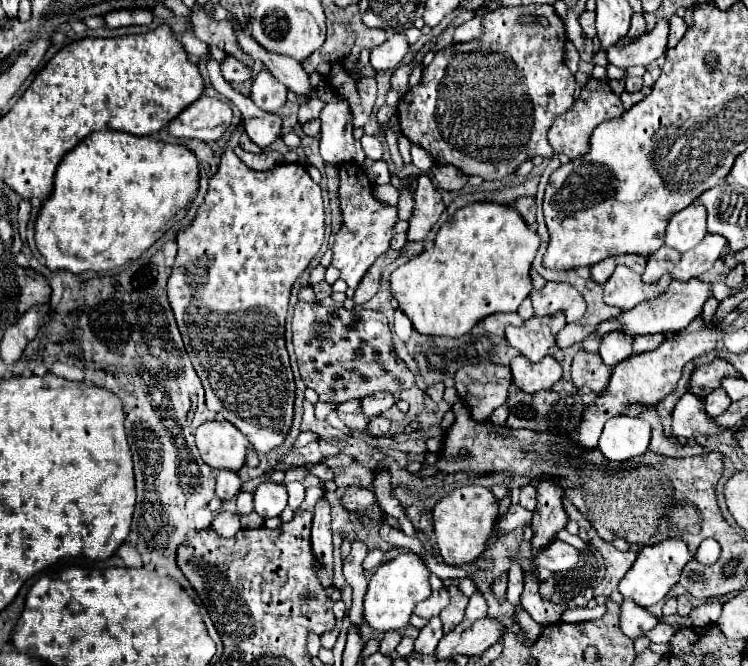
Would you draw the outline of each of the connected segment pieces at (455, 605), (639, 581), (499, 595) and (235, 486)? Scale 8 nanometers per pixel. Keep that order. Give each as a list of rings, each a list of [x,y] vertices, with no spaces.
[[[449,586],[447,590],[449,590],[449,596],[451,596],[451,602],[439,614],[445,634],[449,634],[449,630],[453,630],[465,618],[465,608],[467,608],[467,600],[469,600],[461,590],[457,590],[457,586]]]
[[[667,538],[653,546],[645,546],[639,550],[637,560],[633,562],[625,578],[619,582],[619,592],[623,594],[623,598],[629,598],[639,606],[649,608],[659,600],[663,600],[665,594],[679,582],[679,576],[689,560],[691,560],[691,554],[687,550],[687,544],[681,538]]]
[[[503,572],[499,578],[491,582],[491,592],[497,600],[503,600],[507,596],[507,572]]]
[[[219,470],[217,474],[217,486],[215,486],[215,496],[221,502],[227,502],[231,498],[235,498],[241,490],[241,480],[235,472],[231,470]]]

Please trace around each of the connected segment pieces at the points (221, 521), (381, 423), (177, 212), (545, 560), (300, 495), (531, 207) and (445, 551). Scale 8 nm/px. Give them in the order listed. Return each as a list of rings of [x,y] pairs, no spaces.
[[[219,512],[211,524],[211,528],[223,536],[223,538],[231,538],[235,536],[239,530],[241,530],[241,524],[239,524],[239,514],[235,512]]]
[[[383,416],[371,418],[371,422],[369,422],[369,426],[367,426],[367,432],[369,432],[371,436],[375,436],[375,438],[383,436],[383,432],[389,432],[389,420],[383,418]]]
[[[101,130],[101,132],[93,132],[89,134],[77,148],[73,148],[59,164],[57,174],[55,174],[55,188],[49,200],[43,202],[43,208],[37,216],[35,222],[35,240],[37,240],[37,248],[41,252],[41,256],[45,258],[45,266],[49,270],[67,270],[73,274],[81,274],[87,270],[95,270],[95,272],[103,272],[103,270],[111,270],[117,266],[123,266],[129,260],[139,258],[147,248],[151,248],[173,224],[177,224],[183,216],[185,210],[189,206],[189,202],[197,196],[199,190],[199,162],[195,158],[193,152],[189,152],[187,146],[181,144],[165,144],[161,140],[153,140],[151,136],[145,138],[137,138],[137,136],[129,136],[125,132],[115,132],[115,130]]]
[[[555,540],[553,544],[549,544],[545,550],[541,550],[535,556],[535,564],[539,568],[547,568],[551,572],[571,570],[571,568],[575,568],[577,562],[579,562],[579,550],[561,540]]]
[[[287,484],[289,490],[289,508],[297,510],[305,498],[305,488],[301,484]]]
[[[529,196],[519,198],[519,200],[515,202],[515,210],[521,214],[521,218],[525,220],[525,224],[531,226],[531,224],[535,222],[535,210],[537,210],[535,198],[529,198]]]
[[[463,486],[449,492],[433,510],[433,524],[439,554],[449,566],[461,566],[477,560],[487,542],[493,536],[493,528],[499,516],[499,502],[489,488],[483,486]]]

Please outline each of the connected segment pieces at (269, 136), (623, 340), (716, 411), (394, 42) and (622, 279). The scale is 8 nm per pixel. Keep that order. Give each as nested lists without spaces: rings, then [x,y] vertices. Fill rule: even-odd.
[[[209,56],[207,74],[209,74],[211,84],[215,90],[231,100],[241,110],[244,131],[249,134],[251,142],[261,148],[267,148],[269,144],[273,144],[281,136],[281,118],[277,114],[257,108],[249,96],[239,94],[225,78],[221,78],[221,72],[215,68],[217,68],[217,62],[215,58]]]
[[[609,332],[603,336],[603,342],[601,342],[601,348],[599,348],[599,354],[603,358],[605,364],[609,366],[615,366],[623,360],[627,360],[633,350],[631,350],[631,344],[633,344],[633,338],[629,334],[621,334],[621,332]]]
[[[721,388],[713,390],[713,394],[709,394],[709,396],[705,398],[705,408],[707,408],[709,414],[713,414],[713,416],[723,414],[729,406],[731,406],[731,398],[729,398],[727,392],[721,390]]]
[[[391,34],[381,46],[371,50],[371,66],[375,70],[393,70],[407,54],[409,42],[405,34]]]
[[[617,266],[615,272],[611,274],[611,278],[603,284],[605,302],[609,306],[617,306],[621,310],[631,310],[645,300],[653,300],[653,298],[661,296],[667,290],[669,282],[671,282],[671,278],[663,276],[657,284],[649,286],[641,280],[639,274],[635,274],[627,266]]]

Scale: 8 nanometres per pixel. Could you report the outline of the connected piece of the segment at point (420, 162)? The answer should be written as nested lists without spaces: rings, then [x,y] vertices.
[[[413,146],[411,148],[411,156],[413,156],[413,164],[421,170],[421,172],[427,172],[431,166],[433,166],[433,158],[429,158],[425,154],[425,150],[421,150],[419,146]]]

